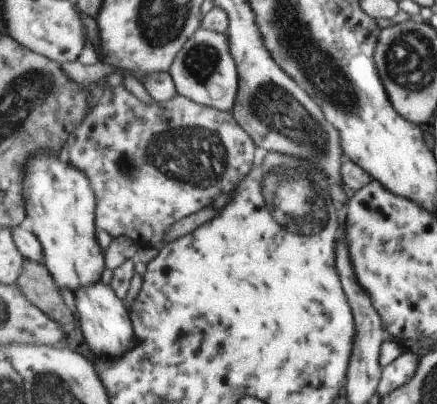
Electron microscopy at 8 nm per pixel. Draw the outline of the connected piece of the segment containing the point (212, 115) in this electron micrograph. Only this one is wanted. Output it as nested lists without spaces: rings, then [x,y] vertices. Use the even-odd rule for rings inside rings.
[[[121,84],[105,87],[100,103],[93,107],[84,123],[71,133],[64,157],[92,181],[96,194],[96,227],[115,238],[115,225],[121,225],[119,235],[137,235],[141,247],[159,247],[165,235],[177,222],[211,206],[221,193],[231,193],[249,174],[255,143],[235,121],[230,112],[221,112],[194,103],[181,95],[168,101],[141,103]]]

